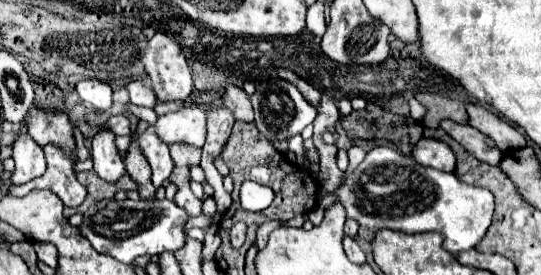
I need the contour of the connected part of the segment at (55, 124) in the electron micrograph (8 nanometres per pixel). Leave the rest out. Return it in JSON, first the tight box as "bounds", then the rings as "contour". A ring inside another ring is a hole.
{"bounds":[28,108,76,158],"contour":[[[30,108],[28,116],[30,124],[30,136],[36,144],[40,146],[58,146],[72,158],[76,158],[76,138],[74,138],[74,128],[64,112],[50,112],[48,108]]]}

